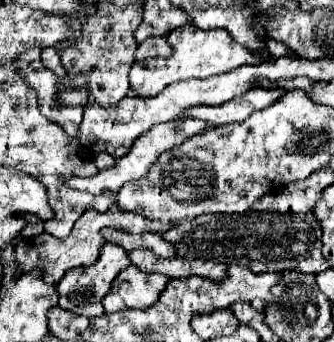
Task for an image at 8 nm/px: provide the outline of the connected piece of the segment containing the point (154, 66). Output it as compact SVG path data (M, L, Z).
M186 23L172 33L166 35L166 41L172 47L170 57L154 57L146 61L138 61L130 69L130 95L134 97L156 97L164 87L168 87L174 81L184 79L206 79L212 75L226 73L230 69L236 69L238 65L256 65L266 59L266 51L252 53L238 45L224 29L210 29L204 31L192 23Z

